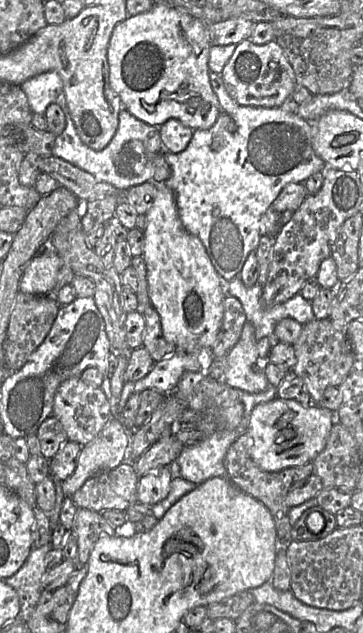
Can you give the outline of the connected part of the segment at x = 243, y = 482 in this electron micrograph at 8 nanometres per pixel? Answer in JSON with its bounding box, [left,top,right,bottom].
[224,433,314,556]

